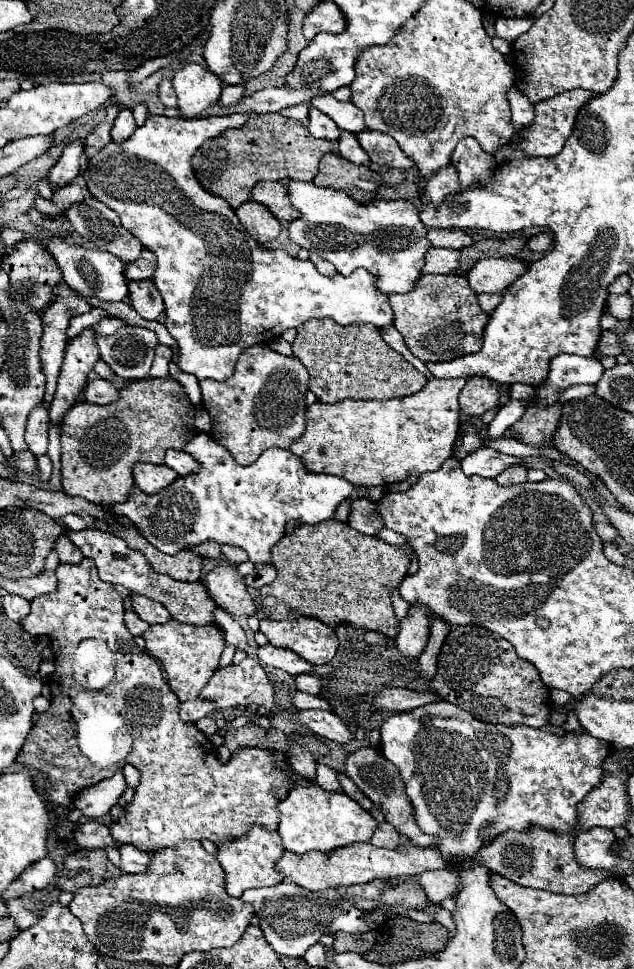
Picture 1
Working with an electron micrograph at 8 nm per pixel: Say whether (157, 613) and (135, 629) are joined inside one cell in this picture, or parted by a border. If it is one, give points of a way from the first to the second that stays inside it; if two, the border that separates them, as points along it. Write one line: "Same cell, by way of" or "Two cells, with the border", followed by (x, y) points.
Two cells, with the border (133, 609), (135, 610), (135, 613), (137, 613), (137, 615), (144, 622), (147, 622), (149, 623), (149, 625), (152, 626)

